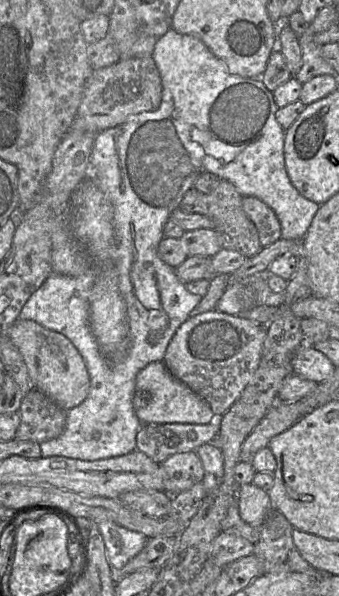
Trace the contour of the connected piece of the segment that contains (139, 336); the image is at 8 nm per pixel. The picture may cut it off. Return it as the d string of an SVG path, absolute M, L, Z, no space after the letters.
M170 28L157 41L152 53L152 58L156 63L162 81L163 90L160 106L154 111L141 112L137 115L131 116L124 123L118 126L108 128L99 132L95 136L94 146L90 157L90 175L97 181L99 187L109 198L114 208L114 230L117 241L116 267L119 273L118 288L119 293L126 304L127 317L129 322L130 347L128 355L122 362L116 365L109 364L102 356L98 343L90 329L89 296L91 288L97 276L97 269L95 266L92 266L92 268L85 274L77 277L66 276L53 272L42 284L42 286L31 295L31 297L23 306L18 317L19 319L33 320L49 330L56 331L66 336L83 357L90 377L90 388L86 399L80 405L66 411L66 427L64 432L59 437L42 442L40 444L42 457L63 456L85 461L95 461L125 455L137 450L136 437L143 423L136 415L133 404L136 377L138 373L149 363L155 361L164 361L167 348L176 331L191 316L192 311L202 300L201 296L191 294L186 289L185 284L177 277L175 268L169 266L164 261L162 261L158 255L158 245L164 238L163 228L165 223L170 218L171 213L179 207L185 193L189 189L194 187L195 181L200 175L205 172L215 174L220 179L227 180L232 183L235 186L236 190L243 197L253 196L263 201L274 211L280 222L281 239L302 241L311 225L314 216L316 215L320 207L318 203L315 203L302 196L289 179L284 159L285 130L280 126L275 117L278 106L274 101L273 93L266 88L260 78L243 78L238 75L231 74L228 70L227 65L222 60L217 58L199 38L192 35L178 33L173 28Z

